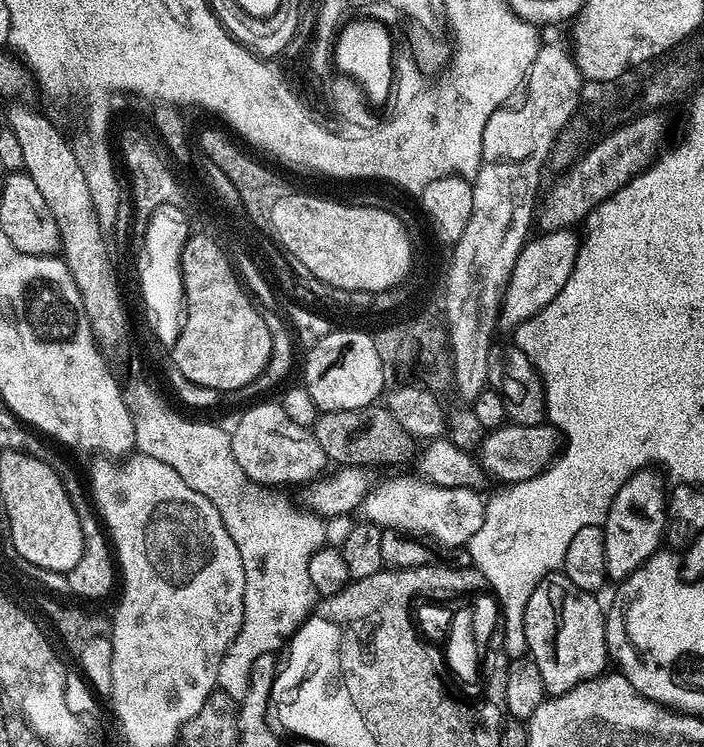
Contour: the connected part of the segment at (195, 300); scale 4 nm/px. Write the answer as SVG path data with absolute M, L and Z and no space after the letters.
M197 232L189 235L180 259L180 273L184 283L184 324L178 334L178 342L170 350L171 363L190 380L199 386L212 387L219 393L238 390L250 382L254 382L271 356L270 324L263 320L260 308L250 302L249 296L241 295L233 284L231 272L225 264L220 252L211 241L204 240Z

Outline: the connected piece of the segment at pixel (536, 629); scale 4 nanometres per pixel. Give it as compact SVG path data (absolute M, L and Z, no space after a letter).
M560 570L549 572L534 586L534 594L530 594L530 600L524 607L522 623L528 643L527 655L542 673L545 693L559 694L570 690L581 684L583 680L593 680L607 669L604 667L609 667L608 643L604 633L606 612L602 604L600 608L596 599L593 593L574 586L574 582L570 582L570 578L566 578Z

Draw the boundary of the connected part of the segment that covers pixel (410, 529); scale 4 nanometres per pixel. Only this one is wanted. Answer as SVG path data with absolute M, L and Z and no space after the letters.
M398 476L373 487L364 498L362 512L381 529L394 528L405 534L433 536L428 538L437 545L445 544L445 549L451 550L467 545L468 540L478 534L478 526L482 526L484 521L486 503L485 497L480 495L474 488L447 488L415 477Z

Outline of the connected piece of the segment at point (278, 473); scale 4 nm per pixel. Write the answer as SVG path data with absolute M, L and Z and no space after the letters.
M262 402L245 407L240 412L245 411L237 418L236 425L231 425L234 462L238 462L238 466L248 475L248 479L257 486L267 486L266 484L304 486L317 479L330 464L326 450L318 446L318 438L314 438L311 430L290 422L286 410L282 410L278 402L260 403Z

